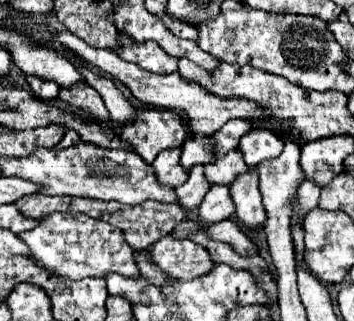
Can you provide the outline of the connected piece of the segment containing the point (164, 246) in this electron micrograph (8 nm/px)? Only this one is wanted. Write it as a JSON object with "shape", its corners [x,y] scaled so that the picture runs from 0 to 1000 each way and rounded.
{"shape":[[[469,732],[418,782],[429,813],[486,869],[554,869],[605,838],[593,788],[537,745]]]}

